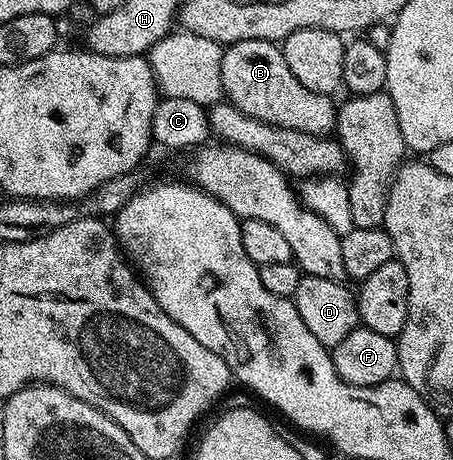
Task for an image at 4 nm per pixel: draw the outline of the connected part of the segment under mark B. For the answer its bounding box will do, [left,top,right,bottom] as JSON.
[223,39,338,135]

